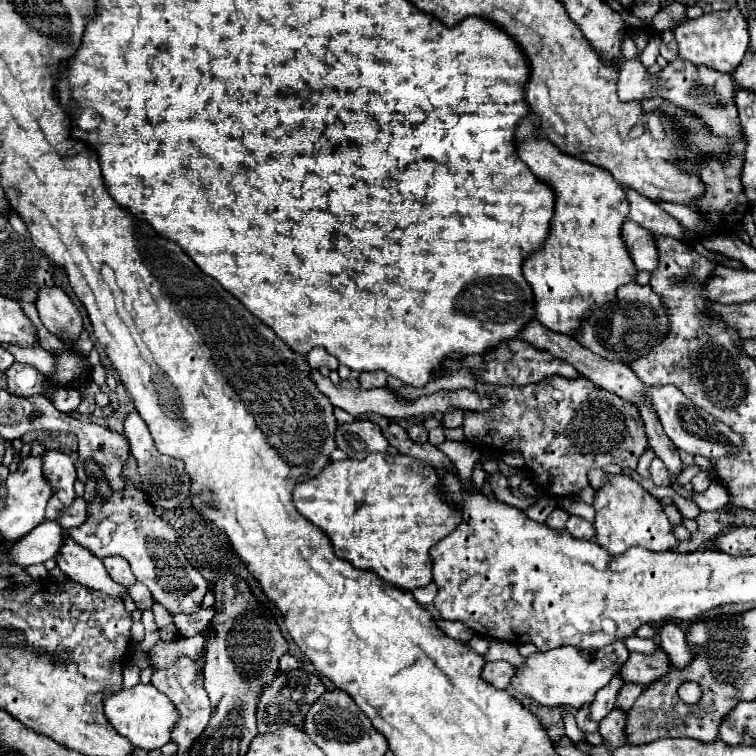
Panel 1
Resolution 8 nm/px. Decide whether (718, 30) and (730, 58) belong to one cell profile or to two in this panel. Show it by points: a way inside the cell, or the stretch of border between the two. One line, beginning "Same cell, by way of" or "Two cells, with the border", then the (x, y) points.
Same cell, by way of (728, 44)

